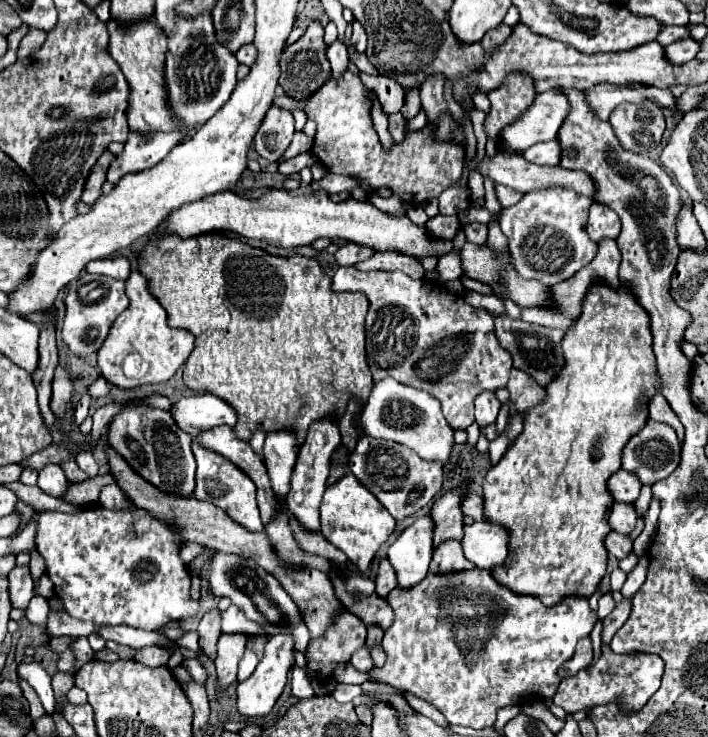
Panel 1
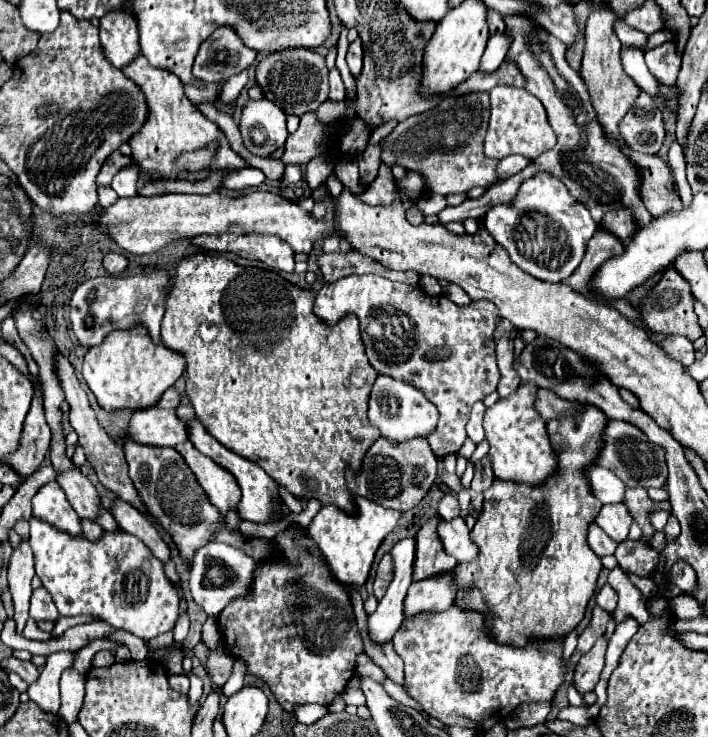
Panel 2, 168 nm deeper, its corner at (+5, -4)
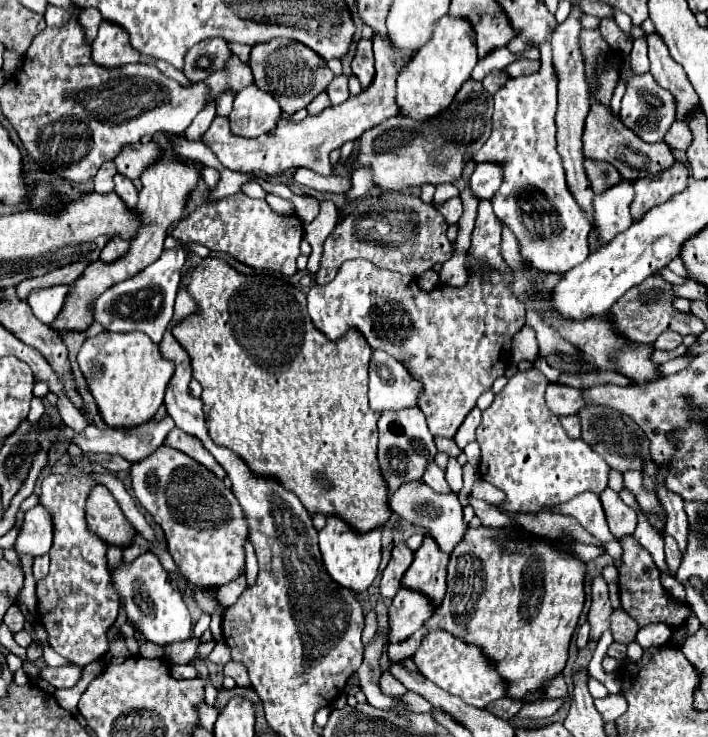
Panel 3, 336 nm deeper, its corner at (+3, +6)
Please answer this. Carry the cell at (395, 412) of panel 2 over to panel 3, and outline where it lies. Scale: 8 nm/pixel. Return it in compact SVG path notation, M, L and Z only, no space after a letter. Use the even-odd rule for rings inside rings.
M373 351L369 361L369 405L373 411L415 407L421 395L421 383L395 361L389 353Z

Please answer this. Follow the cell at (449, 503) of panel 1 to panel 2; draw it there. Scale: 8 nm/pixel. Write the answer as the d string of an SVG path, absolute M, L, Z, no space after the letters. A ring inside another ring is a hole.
M433 515L427 523L421 525L415 541L417 541L417 555L413 563L413 579L427 579L437 573L445 573L457 565L457 559L453 559L443 547L441 539L437 535L437 523L441 521L439 515Z

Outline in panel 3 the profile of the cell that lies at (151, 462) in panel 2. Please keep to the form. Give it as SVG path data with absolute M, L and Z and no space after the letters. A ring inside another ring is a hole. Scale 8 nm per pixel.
M163 445L147 459L131 465L131 479L133 479L135 497L161 525L169 553L173 555L177 567L189 581L197 583L199 587L217 589L245 573L245 543L249 541L245 513L239 507L239 501L235 499L231 489L225 487L225 483L217 479L209 469L195 463L185 453Z

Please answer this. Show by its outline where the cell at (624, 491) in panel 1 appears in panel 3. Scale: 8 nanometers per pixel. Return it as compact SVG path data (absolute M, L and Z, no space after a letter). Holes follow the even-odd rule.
M535 367L515 373L507 387L495 395L493 405L483 411L477 429L477 443L481 447L479 473L483 481L505 493L505 501L497 505L505 515L539 513L583 491L601 493L607 487L611 467L583 439L571 439L565 433L559 419L545 405L547 385L547 377Z

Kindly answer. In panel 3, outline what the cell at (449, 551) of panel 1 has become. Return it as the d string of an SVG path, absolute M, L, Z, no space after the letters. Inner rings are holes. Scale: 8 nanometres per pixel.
M399 589L389 605L389 643L411 637L433 615L431 601L417 591Z

